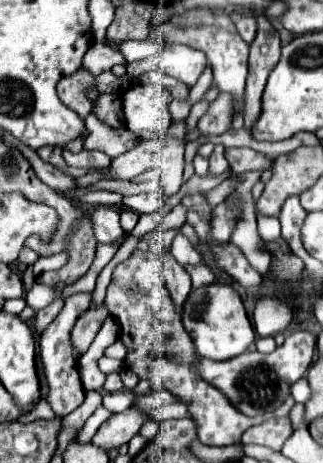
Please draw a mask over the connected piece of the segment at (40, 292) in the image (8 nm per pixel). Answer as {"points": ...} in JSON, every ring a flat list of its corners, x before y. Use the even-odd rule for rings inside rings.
{"points":[[36,281,26,291,25,295,26,303,30,307,34,307,36,311,42,309,42,307,46,307,46,305,50,305,54,299,56,299,56,289,54,287,48,287,48,285,42,285,42,283,36,283]]}

